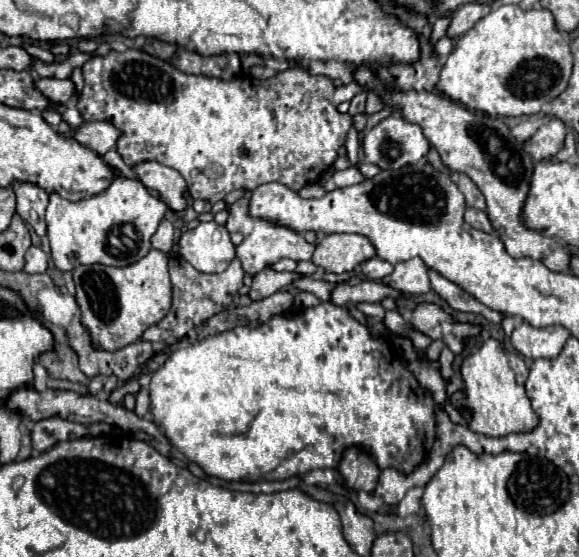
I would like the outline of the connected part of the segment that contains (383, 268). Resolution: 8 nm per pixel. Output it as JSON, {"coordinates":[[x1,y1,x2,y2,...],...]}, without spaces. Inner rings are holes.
{"coordinates":[[370,258,366,262,362,262,360,266,360,272,364,274,364,278,368,280,382,280,384,276,392,274,392,264,386,262,386,260,380,260,380,258]]}

